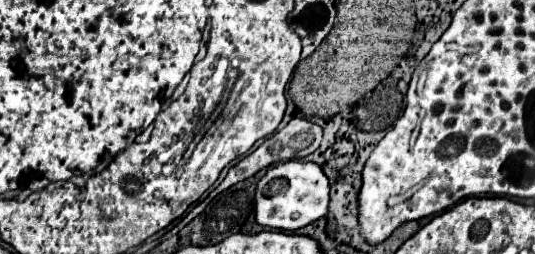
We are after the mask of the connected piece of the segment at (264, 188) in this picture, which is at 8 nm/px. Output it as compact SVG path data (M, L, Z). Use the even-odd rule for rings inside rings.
M284 161L270 167L266 175L256 183L254 193L256 223L278 231L298 231L308 223L320 219L322 215L326 215L328 199L330 199L330 183L316 163Z

